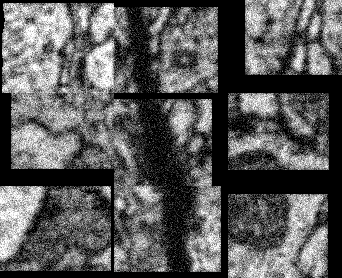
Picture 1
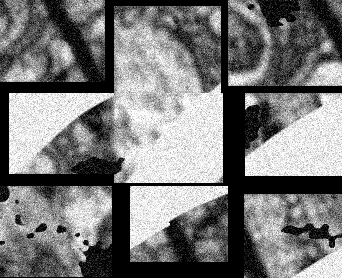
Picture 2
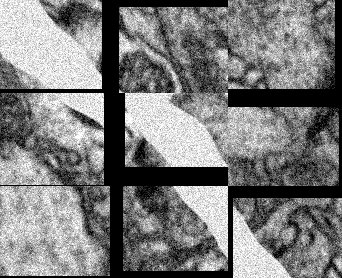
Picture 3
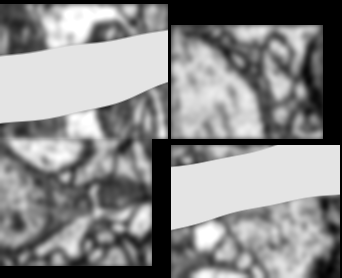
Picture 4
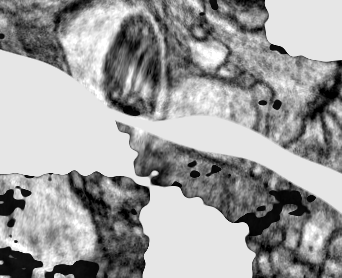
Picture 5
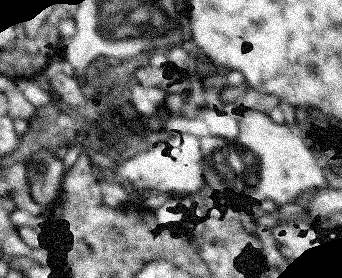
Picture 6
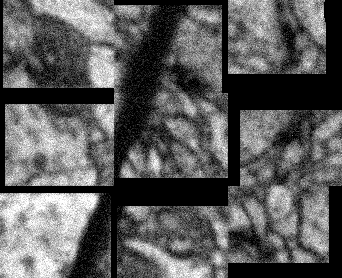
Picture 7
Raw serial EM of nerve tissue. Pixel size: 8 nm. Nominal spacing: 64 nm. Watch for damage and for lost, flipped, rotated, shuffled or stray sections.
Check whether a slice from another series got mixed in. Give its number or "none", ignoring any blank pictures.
1

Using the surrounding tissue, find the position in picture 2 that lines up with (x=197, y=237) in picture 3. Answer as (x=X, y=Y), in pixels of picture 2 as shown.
(x=0, y=43)

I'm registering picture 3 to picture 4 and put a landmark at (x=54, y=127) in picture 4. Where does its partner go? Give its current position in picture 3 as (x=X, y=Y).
(x=21, y=113)

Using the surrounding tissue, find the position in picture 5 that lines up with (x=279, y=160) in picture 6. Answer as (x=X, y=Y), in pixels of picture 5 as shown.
(x=95, y=46)

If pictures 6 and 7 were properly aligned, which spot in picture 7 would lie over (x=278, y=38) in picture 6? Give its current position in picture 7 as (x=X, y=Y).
(x=46, y=197)

